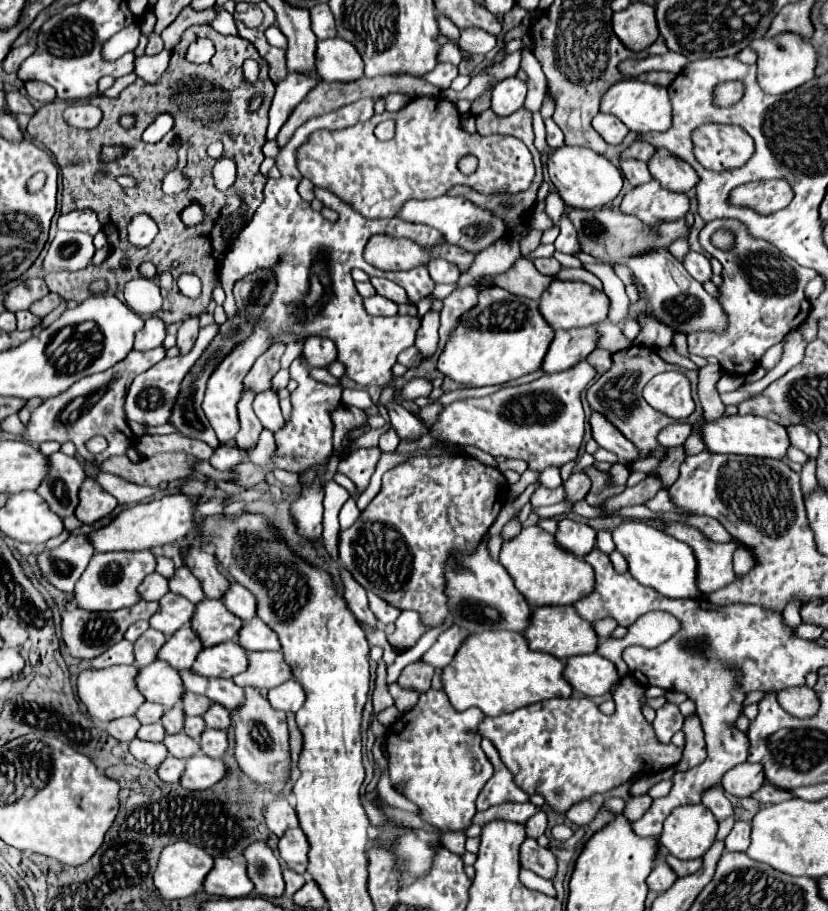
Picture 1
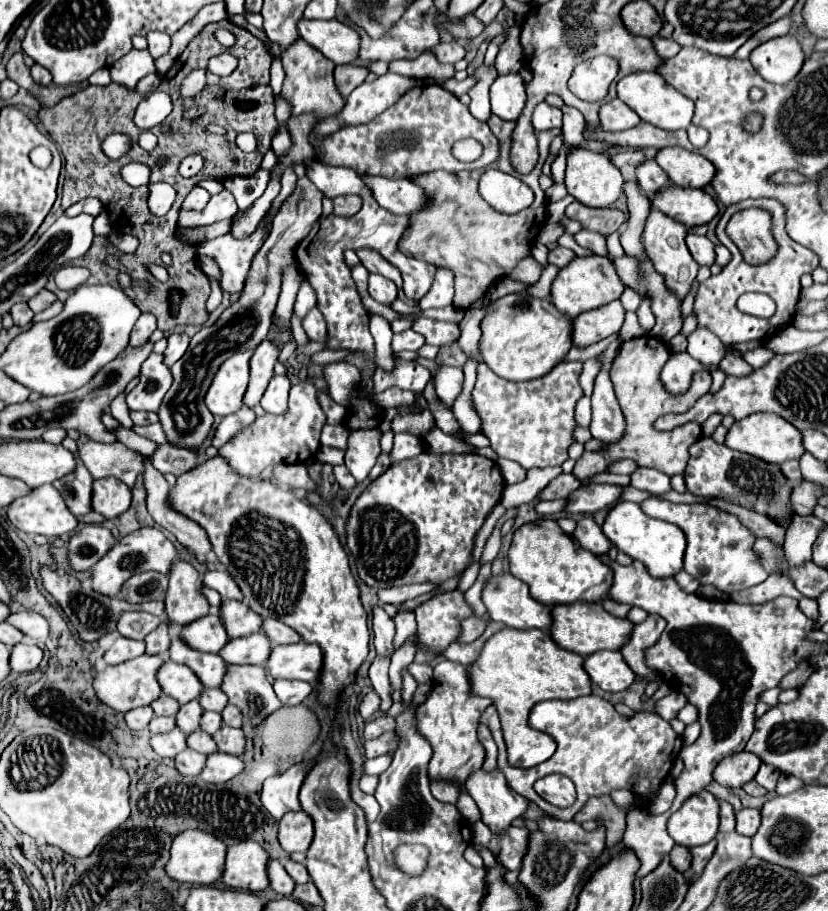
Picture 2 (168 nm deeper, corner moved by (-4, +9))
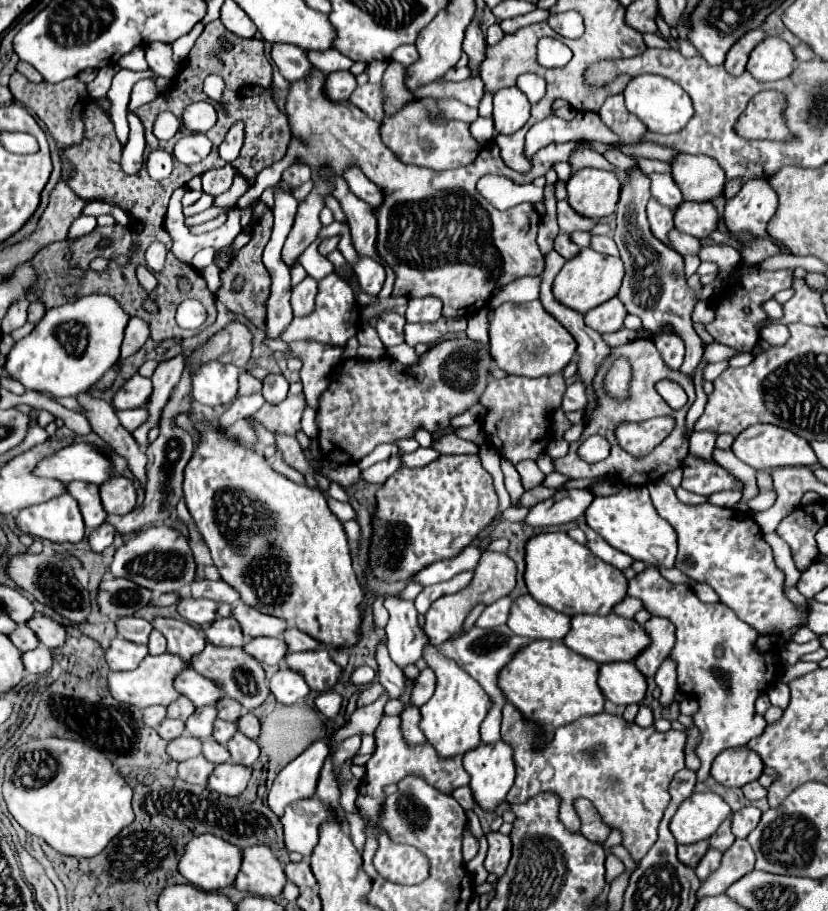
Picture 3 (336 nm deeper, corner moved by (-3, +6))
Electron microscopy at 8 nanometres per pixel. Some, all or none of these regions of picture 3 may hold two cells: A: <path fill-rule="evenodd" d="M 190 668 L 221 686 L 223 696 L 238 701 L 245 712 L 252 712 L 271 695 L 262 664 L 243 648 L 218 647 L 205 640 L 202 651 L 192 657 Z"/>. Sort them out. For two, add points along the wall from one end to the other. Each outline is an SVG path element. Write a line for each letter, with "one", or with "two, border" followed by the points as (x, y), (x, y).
A: one

